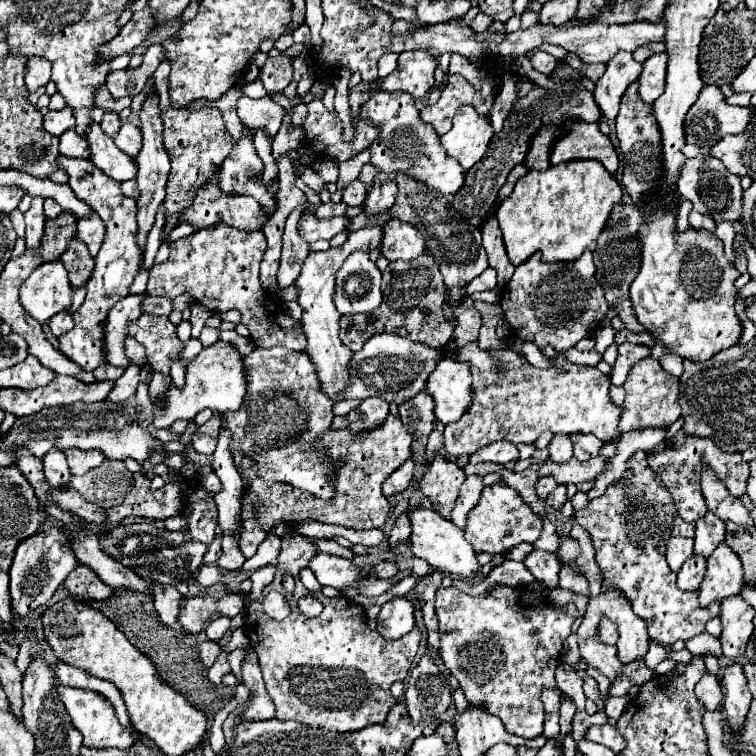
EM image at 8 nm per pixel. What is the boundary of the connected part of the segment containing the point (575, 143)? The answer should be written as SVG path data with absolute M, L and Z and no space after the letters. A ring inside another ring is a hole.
M577 120L577 124L573 124L573 128L569 128L569 132L561 140L557 140L557 146L553 146L553 152L549 158L553 166L569 160L593 158L593 160L599 160L611 174L615 174L619 168L617 152L609 136L601 134L597 122Z

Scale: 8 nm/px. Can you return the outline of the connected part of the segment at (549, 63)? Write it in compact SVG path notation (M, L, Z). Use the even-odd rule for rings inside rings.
M535 52L531 56L531 64L533 64L535 70L539 70L545 76L551 76L553 68L557 68L557 60L551 54L545 54L545 52Z

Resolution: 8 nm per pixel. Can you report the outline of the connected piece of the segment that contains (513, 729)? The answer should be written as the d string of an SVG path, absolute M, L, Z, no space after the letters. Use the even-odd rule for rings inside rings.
M455 586L439 588L435 600L441 632L441 660L453 678L457 678L469 704L481 704L489 714L499 716L509 734L535 738L543 734L543 702L541 690L555 686L555 668L563 650L565 638L571 634L571 624L579 616L571 602L565 610L555 610L539 594L529 588L497 586L487 596L467 596Z

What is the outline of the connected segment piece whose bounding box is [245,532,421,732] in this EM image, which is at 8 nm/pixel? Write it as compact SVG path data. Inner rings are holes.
M291 532L291 538L285 538L281 544L281 554L277 560L277 568L281 574L263 590L263 596L269 590L279 590L287 596L291 604L291 614L283 620L271 620L263 608L261 600L263 596L249 606L249 612L245 616L245 632L251 640L251 646L255 648L259 662L261 662L261 672L263 680L267 684L267 692L277 706L277 718L279 720L297 720L301 724L313 726L313 728L327 728L327 730L337 730L337 732L351 732L351 730L361 730L369 724L385 722L389 710L393 708L395 698L391 698L391 684L397 680L405 680L409 674L409 668L413 666L415 654L419 650L419 640L421 640L421 630L413 628L413 632L401 636L399 640L385 640L377 630L371 630L367 626L367 614L365 608L359 604L349 602L347 598L325 598L325 610L317 618L307 618L301 612L297 612L297 600L307 594L305 586L299 580L299 570L307 568L309 560L317 554L317 548L303 538L297 532ZM283 574L291 574L295 578L295 590L285 592L283 588Z

